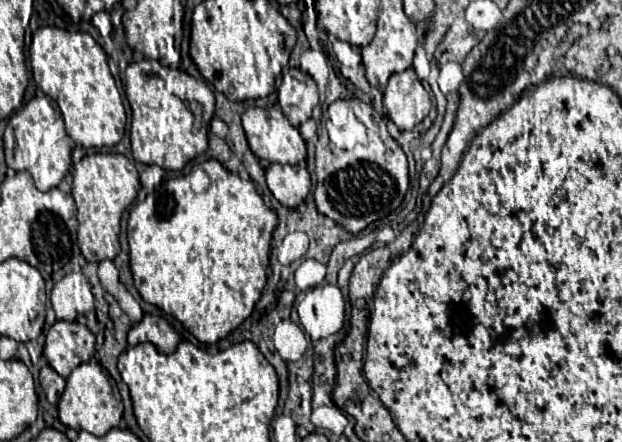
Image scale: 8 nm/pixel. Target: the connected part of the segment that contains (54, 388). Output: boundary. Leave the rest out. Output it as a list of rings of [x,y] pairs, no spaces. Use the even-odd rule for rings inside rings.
[[[44,365],[44,367],[40,369],[40,385],[42,385],[48,401],[50,401],[52,405],[56,405],[58,399],[60,399],[60,395],[62,395],[62,391],[64,391],[66,381],[64,381],[52,367]]]

